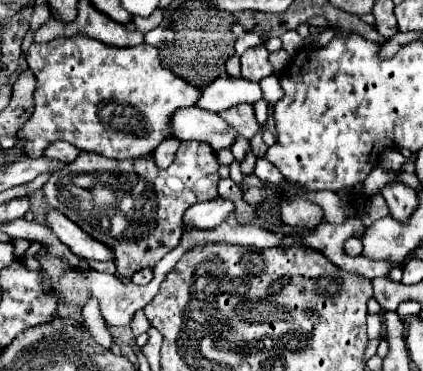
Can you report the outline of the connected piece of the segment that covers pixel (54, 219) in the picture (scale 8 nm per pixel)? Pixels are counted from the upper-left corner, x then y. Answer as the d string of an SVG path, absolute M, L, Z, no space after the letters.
M49 209L45 213L45 223L49 229L79 257L83 259L97 259L97 261L113 261L113 253L107 245L101 245L93 237L89 237L79 225L75 225L71 219L67 219L63 213L57 213L55 209Z

